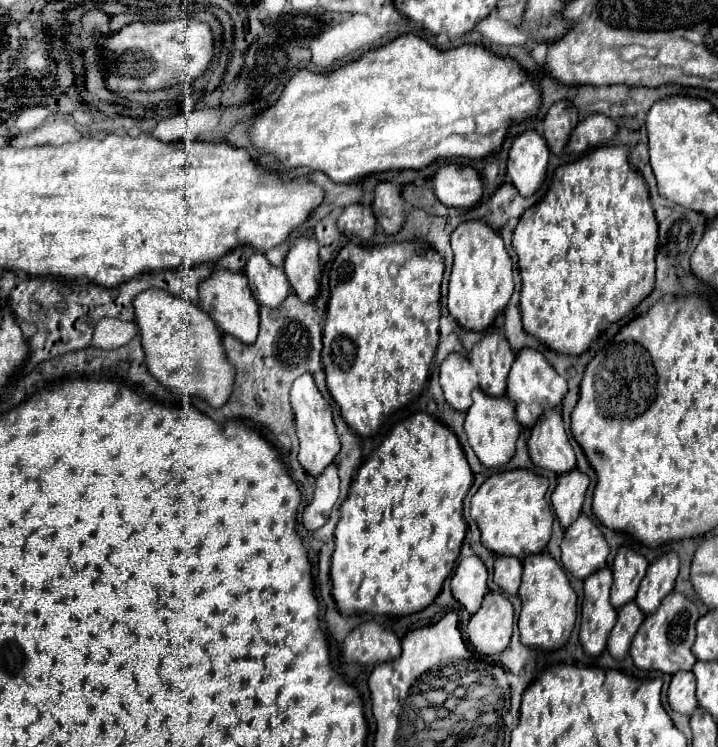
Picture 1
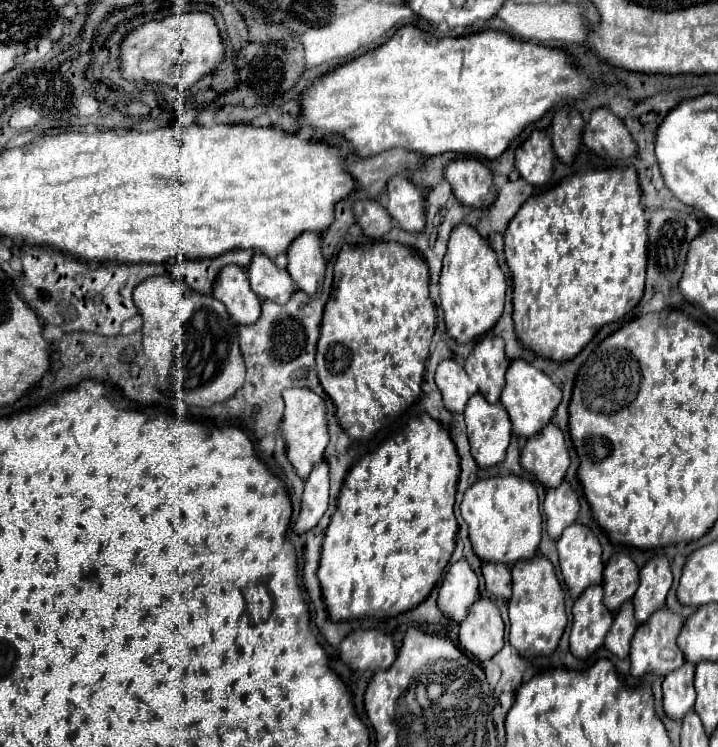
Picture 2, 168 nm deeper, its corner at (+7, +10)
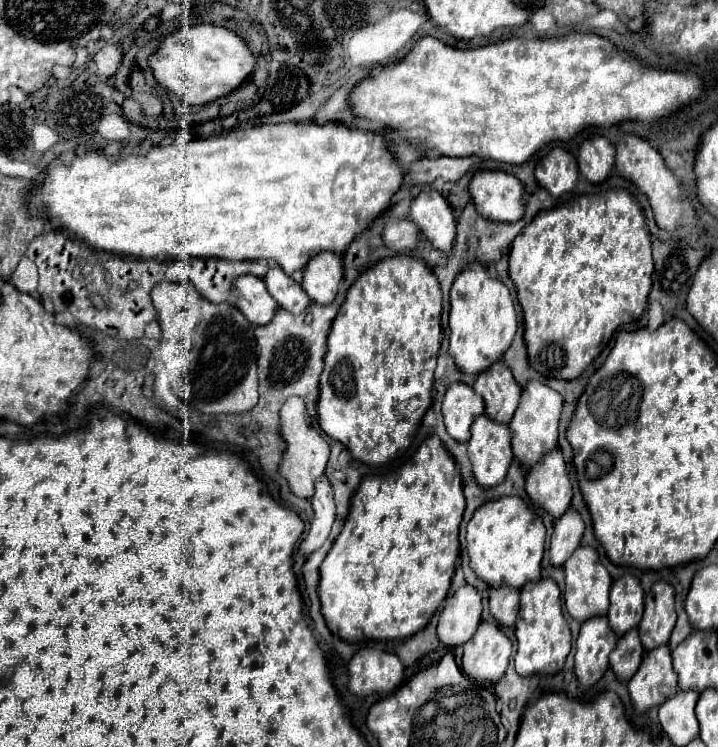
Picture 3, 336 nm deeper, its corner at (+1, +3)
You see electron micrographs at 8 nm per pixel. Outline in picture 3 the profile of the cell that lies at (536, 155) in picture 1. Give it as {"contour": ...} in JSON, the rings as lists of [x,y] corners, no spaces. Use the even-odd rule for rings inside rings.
{"contour":[[[560,147],[552,149],[536,167],[536,179],[554,197],[574,191],[578,181],[576,157]]]}

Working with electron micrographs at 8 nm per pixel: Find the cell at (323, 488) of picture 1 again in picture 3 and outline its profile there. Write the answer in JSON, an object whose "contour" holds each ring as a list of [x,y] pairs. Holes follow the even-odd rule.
{"contour":[[[320,479],[316,483],[316,491],[314,491],[314,497],[310,499],[310,503],[314,509],[314,519],[310,525],[310,533],[300,543],[302,555],[310,555],[312,551],[316,551],[330,535],[336,515],[334,515],[334,493],[332,493],[328,479]]]}

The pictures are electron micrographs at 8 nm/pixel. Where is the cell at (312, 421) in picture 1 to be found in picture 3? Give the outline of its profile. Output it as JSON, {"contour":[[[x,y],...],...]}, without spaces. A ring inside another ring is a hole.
{"contour":[[[292,397],[280,409],[280,435],[286,441],[286,451],[280,461],[280,475],[288,481],[290,491],[296,497],[310,499],[314,495],[314,483],[324,475],[330,457],[330,445],[318,435],[318,431],[310,425],[310,415],[300,397]]]}

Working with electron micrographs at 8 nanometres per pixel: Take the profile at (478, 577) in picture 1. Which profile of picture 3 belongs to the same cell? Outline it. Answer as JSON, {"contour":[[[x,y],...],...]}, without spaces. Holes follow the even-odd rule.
{"contour":[[[472,585],[460,587],[446,605],[438,619],[438,639],[446,647],[464,645],[478,629],[482,615],[480,593]]]}

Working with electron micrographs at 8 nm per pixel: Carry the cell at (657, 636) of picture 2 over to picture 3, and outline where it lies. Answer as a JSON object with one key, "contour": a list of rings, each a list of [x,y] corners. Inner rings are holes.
{"contour":[[[658,647],[644,655],[638,673],[628,681],[628,691],[636,713],[660,707],[678,691],[676,673],[672,669],[670,647]]]}

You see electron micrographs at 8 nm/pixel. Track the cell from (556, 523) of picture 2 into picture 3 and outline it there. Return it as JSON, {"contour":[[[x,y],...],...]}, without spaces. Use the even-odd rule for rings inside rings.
{"contour":[[[568,509],[556,523],[554,523],[554,533],[550,541],[550,563],[554,567],[562,567],[570,553],[578,549],[580,539],[584,533],[584,521],[580,513]]]}

